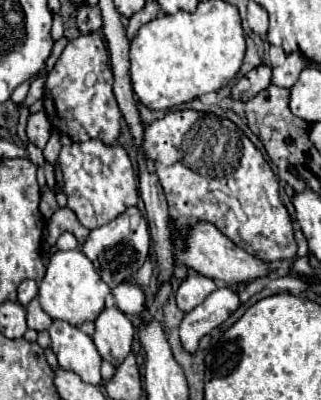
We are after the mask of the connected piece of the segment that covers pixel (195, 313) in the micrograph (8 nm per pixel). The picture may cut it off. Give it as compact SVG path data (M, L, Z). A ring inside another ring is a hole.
M219 287L197 309L185 313L185 317L179 325L183 349L189 351L189 353L195 353L199 339L203 335L211 333L223 321L227 321L227 317L237 307L239 307L239 295L233 293L229 287Z

